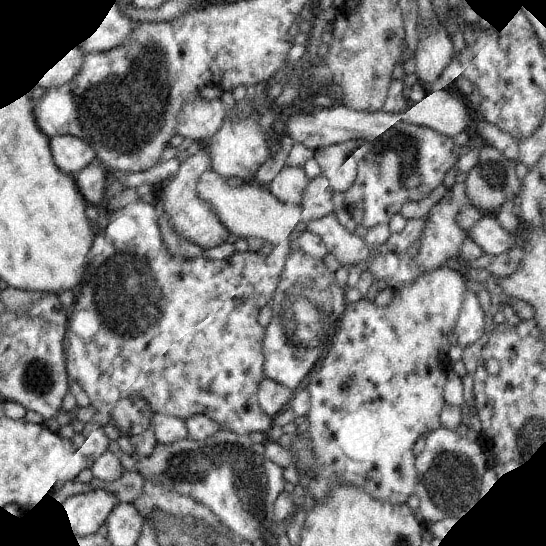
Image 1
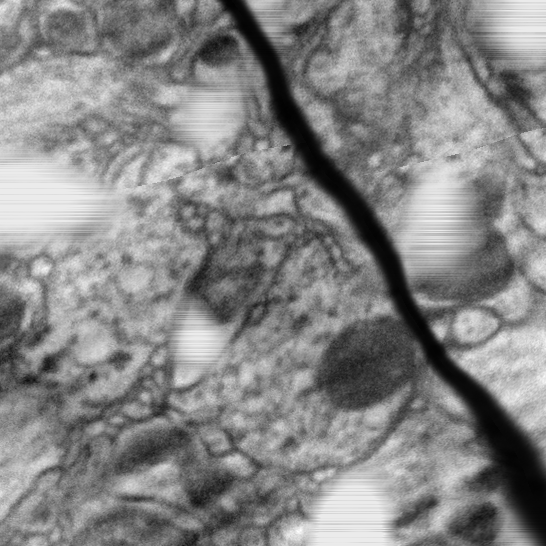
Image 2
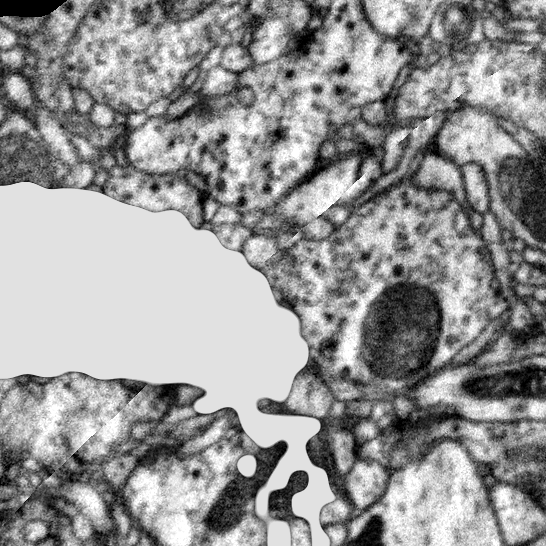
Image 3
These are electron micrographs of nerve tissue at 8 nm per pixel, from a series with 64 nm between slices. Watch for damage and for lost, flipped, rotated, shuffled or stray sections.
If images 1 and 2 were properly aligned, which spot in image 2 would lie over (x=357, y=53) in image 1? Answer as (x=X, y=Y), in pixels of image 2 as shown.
(x=362, y=48)

